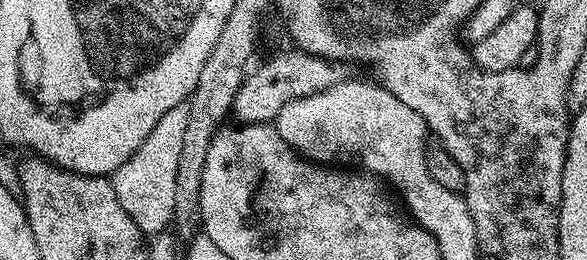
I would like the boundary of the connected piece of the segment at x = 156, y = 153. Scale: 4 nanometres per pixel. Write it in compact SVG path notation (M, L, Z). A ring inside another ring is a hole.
M189 101L178 103L156 122L140 149L112 174L111 184L116 198L137 224L143 235L151 236L165 231L174 219L176 200L177 163L180 162L181 145L184 143L185 127L188 126Z

